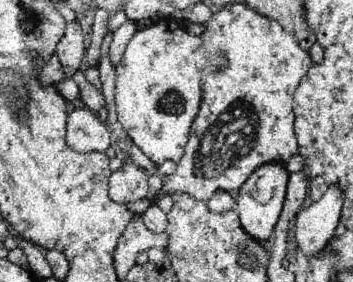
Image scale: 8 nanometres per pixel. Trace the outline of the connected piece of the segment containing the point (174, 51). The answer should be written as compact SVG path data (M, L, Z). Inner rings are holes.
M169 23L141 27L129 41L119 67L111 63L109 44L103 43L97 66L101 84L115 84L117 79L114 89L117 89L115 101L119 121L133 143L155 165L161 165L163 161L177 163L183 157L189 129L203 97L201 77L205 59L203 39L183 31L181 27L171 27Z

